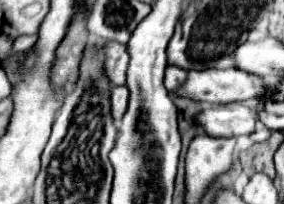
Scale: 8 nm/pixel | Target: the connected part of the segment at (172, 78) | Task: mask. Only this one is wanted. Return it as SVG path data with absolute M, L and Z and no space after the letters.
M174 65L166 67L166 75L164 75L164 87L168 87L168 91L174 91L174 87L182 85L182 81L186 79L186 71Z

